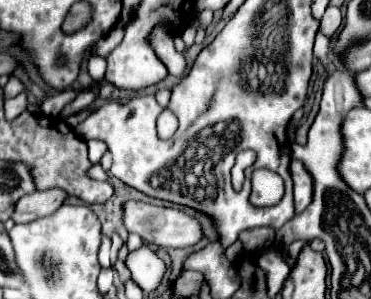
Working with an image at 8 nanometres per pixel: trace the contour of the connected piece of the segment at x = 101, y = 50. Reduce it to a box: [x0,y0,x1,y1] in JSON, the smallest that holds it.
[93,28,123,56]

